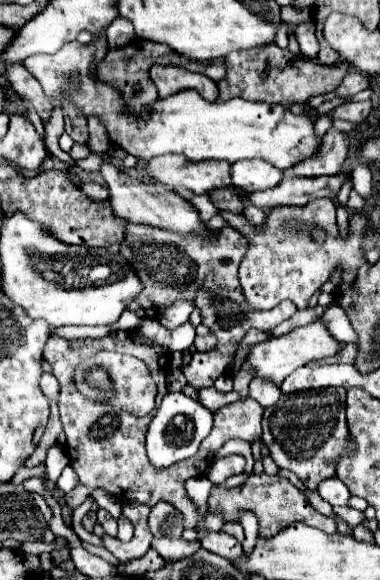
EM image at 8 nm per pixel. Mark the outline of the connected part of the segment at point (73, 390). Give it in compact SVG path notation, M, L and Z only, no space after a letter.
M112 330L104 338L86 338L86 340L66 340L56 334L52 334L48 338L46 348L44 348L44 358L52 366L52 374L60 382L60 420L62 420L64 434L66 434L66 450L70 456L70 466L74 468L74 472L78 476L78 486L64 496L66 504L74 510L92 494L92 490L100 488L118 500L122 496L126 500L144 502L148 506L154 506L156 502L164 500L168 504L172 504L184 516L184 528L196 528L200 516L198 516L198 510L192 504L192 500L186 496L186 488L184 488L186 480L202 478L206 474L206 468L212 462L214 454L226 440L242 438L242 440L252 442L252 440L260 438L262 436L260 420L262 420L264 408L252 398L244 398L244 400L238 400L238 402L232 402L232 404L220 408L218 412L214 412L216 424L214 424L212 432L208 434L208 438L204 438L204 442L200 444L200 450L194 458L178 462L176 466L172 466L168 470L156 470L154 466L150 466L146 448L144 448L144 436L146 436L148 422L152 416L140 418L140 416L128 414L124 410L112 408L104 402L90 400L78 392L78 388L74 384L74 368L76 368L76 352L82 350L82 346L92 348L92 352L120 350L120 352L126 352L126 354L132 354L132 356L144 360L154 376L154 382L158 384L158 398L162 398L168 392L166 376L170 370L170 360L168 360L166 350L162 346L158 346L156 342L142 338L136 330L132 330L132 332Z

